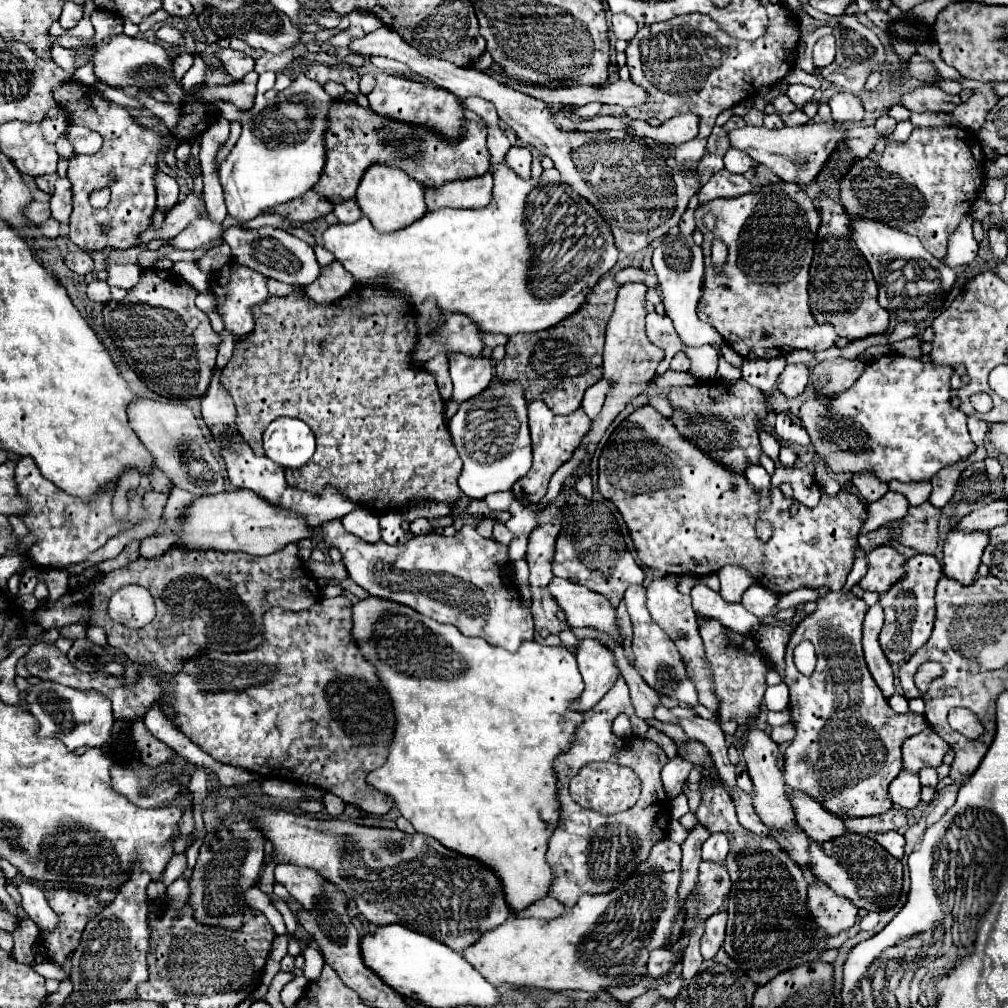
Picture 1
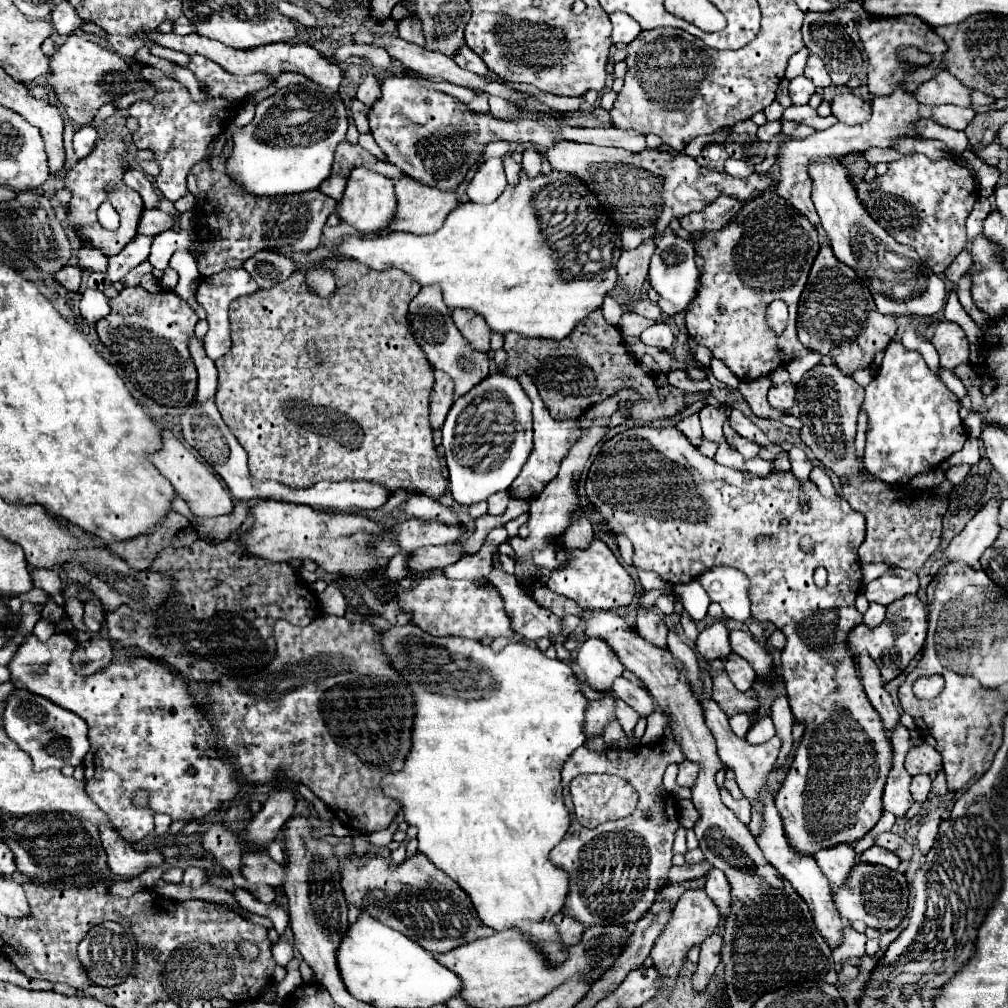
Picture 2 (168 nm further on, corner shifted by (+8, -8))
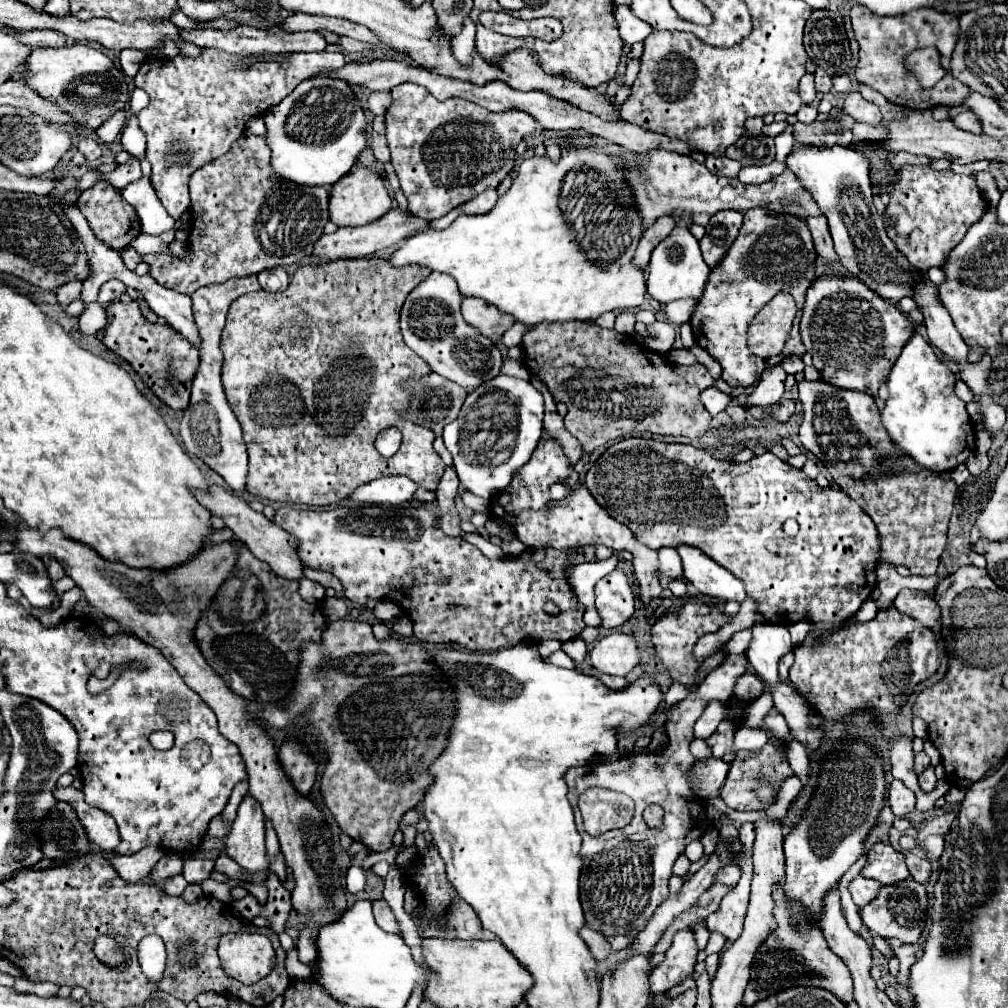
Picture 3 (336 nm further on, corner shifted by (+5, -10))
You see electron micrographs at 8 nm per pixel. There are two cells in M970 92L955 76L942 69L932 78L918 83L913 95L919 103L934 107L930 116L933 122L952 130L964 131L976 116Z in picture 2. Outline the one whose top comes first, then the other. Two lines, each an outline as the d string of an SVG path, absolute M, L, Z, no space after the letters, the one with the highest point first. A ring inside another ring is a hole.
M942 69L932 78L918 83L913 95L919 103L930 106L954 104L971 107L970 92L971 90L963 86L955 76L950 75L946 69Z
M940 104L933 106L930 119L940 126L952 128L952 130L964 131L971 123L976 112L971 107L956 106L954 104Z

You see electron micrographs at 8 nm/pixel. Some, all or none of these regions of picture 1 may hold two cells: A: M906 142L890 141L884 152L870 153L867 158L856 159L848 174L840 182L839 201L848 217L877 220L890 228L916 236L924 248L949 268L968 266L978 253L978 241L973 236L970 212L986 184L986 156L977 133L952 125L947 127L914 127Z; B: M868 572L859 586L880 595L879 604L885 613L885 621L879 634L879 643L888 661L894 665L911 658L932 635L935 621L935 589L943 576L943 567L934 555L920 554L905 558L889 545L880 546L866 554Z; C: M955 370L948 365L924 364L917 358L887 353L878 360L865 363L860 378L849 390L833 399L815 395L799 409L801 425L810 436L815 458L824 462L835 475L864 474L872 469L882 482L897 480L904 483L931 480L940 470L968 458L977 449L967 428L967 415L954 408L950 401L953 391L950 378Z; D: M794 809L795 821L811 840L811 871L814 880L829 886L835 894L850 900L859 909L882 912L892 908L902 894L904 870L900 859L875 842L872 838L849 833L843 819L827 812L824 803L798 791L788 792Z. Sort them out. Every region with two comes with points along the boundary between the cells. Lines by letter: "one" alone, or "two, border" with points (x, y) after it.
A: two, border (969, 213), (950, 234), (947, 241), (946, 254), (941, 260)
B: two, border (907, 560), (903, 567), (905, 573), (902, 577), (880, 595)
C: one
D: two, border (849, 833), (840, 834), (825, 842), (811, 842)

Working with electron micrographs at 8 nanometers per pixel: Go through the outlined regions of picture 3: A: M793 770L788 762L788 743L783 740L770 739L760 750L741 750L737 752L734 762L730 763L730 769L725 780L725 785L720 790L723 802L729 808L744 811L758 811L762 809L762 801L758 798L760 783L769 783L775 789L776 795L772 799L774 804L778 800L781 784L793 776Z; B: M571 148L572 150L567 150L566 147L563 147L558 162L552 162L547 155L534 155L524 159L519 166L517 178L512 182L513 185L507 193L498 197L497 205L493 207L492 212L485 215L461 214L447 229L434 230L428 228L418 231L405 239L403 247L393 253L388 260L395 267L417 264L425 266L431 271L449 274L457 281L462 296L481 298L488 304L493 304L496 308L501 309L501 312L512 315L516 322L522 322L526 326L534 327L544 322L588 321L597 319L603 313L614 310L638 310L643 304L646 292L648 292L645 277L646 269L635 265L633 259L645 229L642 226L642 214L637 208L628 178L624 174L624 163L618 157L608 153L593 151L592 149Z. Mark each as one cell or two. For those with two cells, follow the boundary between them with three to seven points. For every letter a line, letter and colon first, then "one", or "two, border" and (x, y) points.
A: one
B: one

